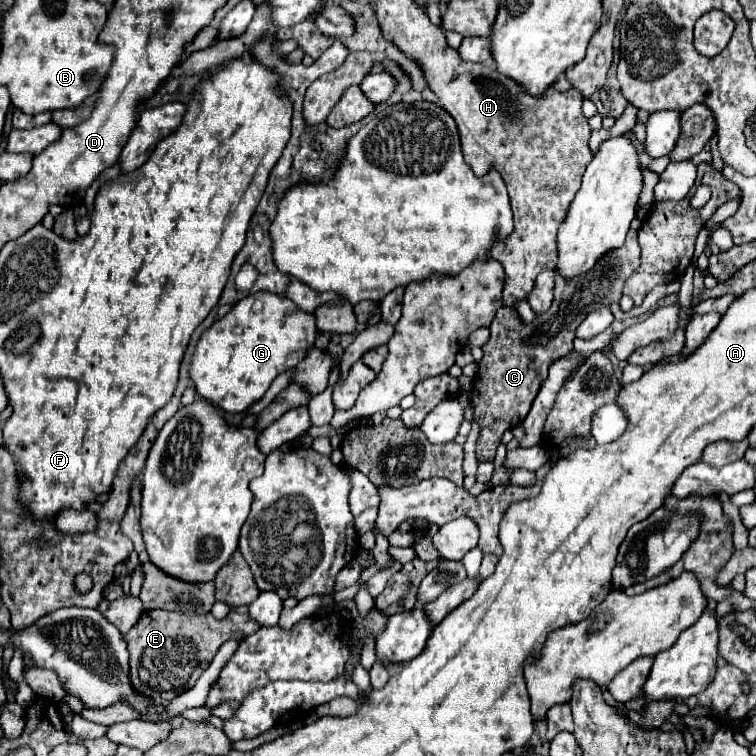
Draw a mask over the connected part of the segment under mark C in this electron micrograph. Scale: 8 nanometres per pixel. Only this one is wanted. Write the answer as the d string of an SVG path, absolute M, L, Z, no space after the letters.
M627 237L623 247L605 253L605 257L601 257L601 261L597 261L597 265L593 265L593 269L589 269L589 273L577 275L577 277L573 277L569 281L565 281L565 277L561 277L561 273L555 273L557 285L555 285L553 305L551 305L551 309L547 313L537 315L537 319L533 323L527 325L527 323L519 321L515 309L511 309L511 307L501 307L497 311L497 315L495 315L491 327L489 327L491 337L483 345L485 355L483 355L481 363L479 363L479 373L473 379L473 395L471 395L471 405L473 405L473 411L475 411L475 419L479 421L479 427L481 427L481 435L477 439L477 457L479 457L479 461L483 461L481 457L495 457L495 451L497 451L497 447L501 443L501 435L507 429L513 429L513 427L521 425L521 421L525 419L525 415L531 409L531 403L533 403L541 383L547 377L549 365L555 359L567 355L573 349L573 339L575 339L577 325L595 307L599 307L599 305L609 307L611 303L619 301L621 295L623 295L621 291L623 291L625 281L629 279L629 275L637 267L639 267L639 243L637 243L637 237Z

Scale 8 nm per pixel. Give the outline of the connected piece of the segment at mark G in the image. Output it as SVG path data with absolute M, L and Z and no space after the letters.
M251 293L201 335L189 375L201 397L227 413L241 413L265 395L279 373L305 359L315 335L315 317L297 309L285 295Z

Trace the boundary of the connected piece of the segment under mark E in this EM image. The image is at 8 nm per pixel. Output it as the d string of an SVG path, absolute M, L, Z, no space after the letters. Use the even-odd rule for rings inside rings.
M247 605L245 607L231 607L231 611L227 613L225 619L215 619L211 613L205 613L203 617L189 617L183 613L171 613L171 611L161 611L161 609L145 611L141 615L141 621L137 621L137 625L133 625L133 629L129 633L125 633L125 639L129 643L129 655L131 655L131 663L129 663L131 665L131 683L135 685L135 689L139 693L143 693L155 701L169 703L177 695L193 689L195 681L209 667L215 653L219 651L219 647L225 641L229 641L229 639L243 641L245 637L255 633L259 627L261 625L257 625L257 621L253 621L249 617Z

